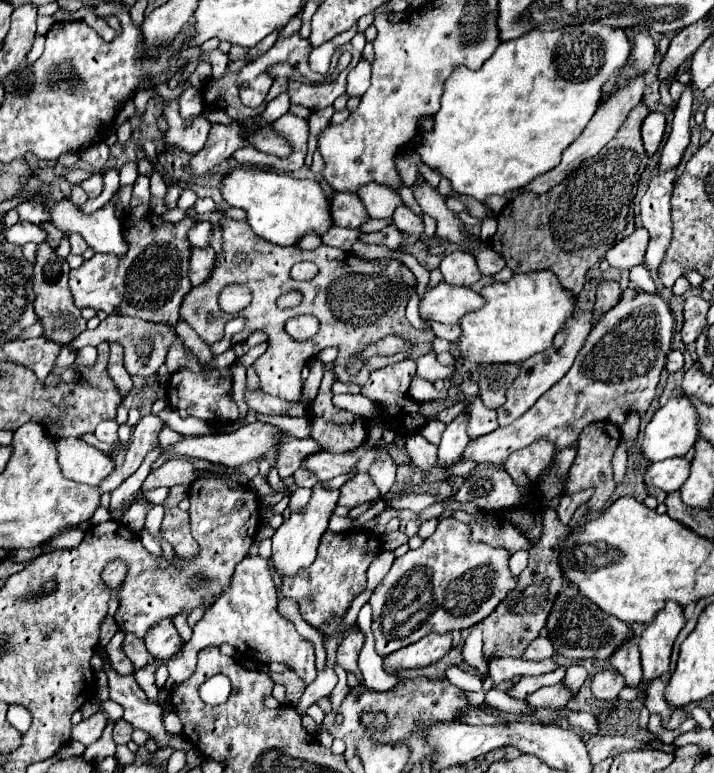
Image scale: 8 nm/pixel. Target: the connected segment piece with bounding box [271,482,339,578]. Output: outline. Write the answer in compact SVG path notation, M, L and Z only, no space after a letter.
M319 482L315 488L313 488L313 496L307 504L307 508L303 512L291 512L289 520L285 520L277 532L273 534L273 570L275 574L279 574L281 578L283 576L295 576L301 568L309 568L309 564L313 564L315 556L317 556L317 546L319 546L319 540L323 536L323 532L327 530L327 522L329 522L329 516L331 512L335 510L337 506L337 498L339 498L339 492L337 490L325 490L325 486Z

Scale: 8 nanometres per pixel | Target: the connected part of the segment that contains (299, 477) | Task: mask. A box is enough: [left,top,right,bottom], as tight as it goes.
[293,468,319,488]

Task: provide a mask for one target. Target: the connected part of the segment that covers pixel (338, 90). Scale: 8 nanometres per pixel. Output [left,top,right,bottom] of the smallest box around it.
[289,52,361,112]

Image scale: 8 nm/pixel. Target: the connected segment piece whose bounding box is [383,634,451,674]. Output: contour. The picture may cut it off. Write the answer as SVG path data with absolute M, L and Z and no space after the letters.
M427 634L417 644L409 644L383 658L383 668L389 674L401 670L425 668L439 662L451 650L451 634Z

